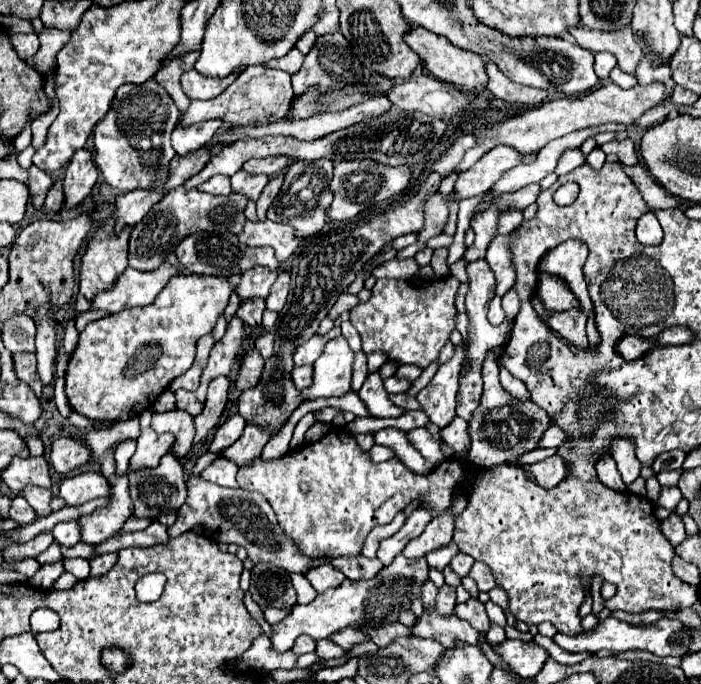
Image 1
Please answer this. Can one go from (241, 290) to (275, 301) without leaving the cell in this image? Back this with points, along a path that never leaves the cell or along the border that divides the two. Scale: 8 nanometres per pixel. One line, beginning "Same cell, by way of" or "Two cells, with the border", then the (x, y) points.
Two cells, with the border (265, 301), (266, 298), (268, 298), (268, 296), (270, 295), (270, 290), (272, 289), (274, 282), (276, 282), (277, 280), (278, 272)

